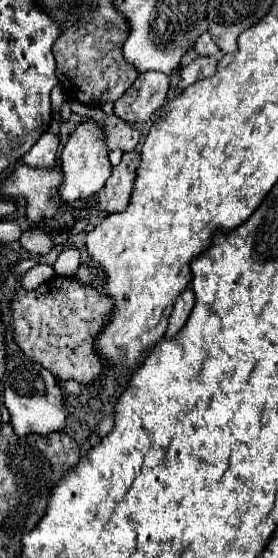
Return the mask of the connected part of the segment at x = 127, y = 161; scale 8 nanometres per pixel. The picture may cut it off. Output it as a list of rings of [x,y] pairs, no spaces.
[[[123,153],[123,161],[113,169],[111,177],[107,179],[105,189],[101,189],[97,195],[71,203],[75,209],[85,207],[87,203],[97,203],[101,211],[107,213],[117,213],[123,211],[129,203],[131,189],[133,189],[133,179],[135,179],[135,169],[139,167],[141,157],[137,153]]]

